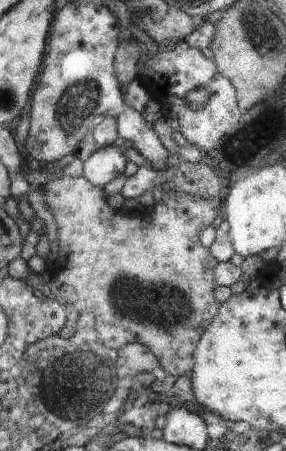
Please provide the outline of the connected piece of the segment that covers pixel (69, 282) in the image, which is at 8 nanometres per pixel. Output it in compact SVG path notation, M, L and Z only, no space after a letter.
M63 175L60 179L49 181L43 185L43 192L45 195L45 203L54 215L56 225L58 225L59 250L57 257L53 261L49 258L46 260L46 268L50 275L50 279L46 285L48 285L53 293L55 300L59 301L65 307L67 313L66 327L62 329L60 335L64 338L68 337L70 331L73 331L74 327L77 327L81 321L89 320L95 326L99 340L106 349L116 349L116 351L119 351L119 349L122 349L129 343L138 342L152 351L159 359L159 365L170 376L186 376L190 374L190 371L194 369L194 353L198 349L199 339L206 333L208 325L218 317L220 306L222 305L215 298L216 283L214 267L218 261L214 259L209 248L201 244L200 232L210 226L221 215L223 200L216 199L216 196L210 196L208 199L200 199L200 197L189 193L170 192L166 194L164 201L153 205L150 215L143 215L143 213L138 215L138 213L128 213L126 210L113 210L108 205L103 188L92 185L84 176L71 177Z

